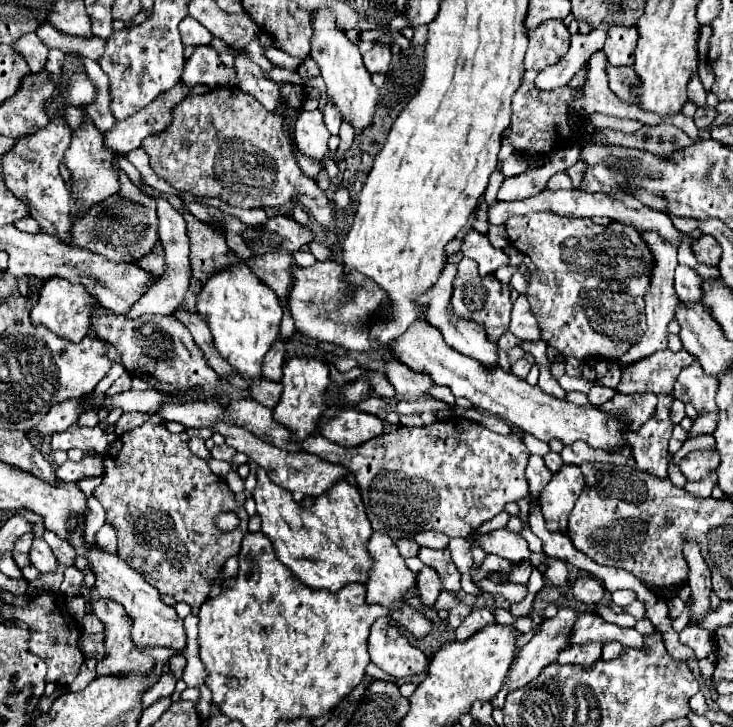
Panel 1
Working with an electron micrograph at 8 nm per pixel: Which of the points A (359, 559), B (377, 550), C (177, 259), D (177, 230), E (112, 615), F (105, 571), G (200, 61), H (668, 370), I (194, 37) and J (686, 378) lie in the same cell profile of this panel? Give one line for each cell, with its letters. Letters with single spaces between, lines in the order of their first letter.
A
B
C D
E
F
G
H
I
J

